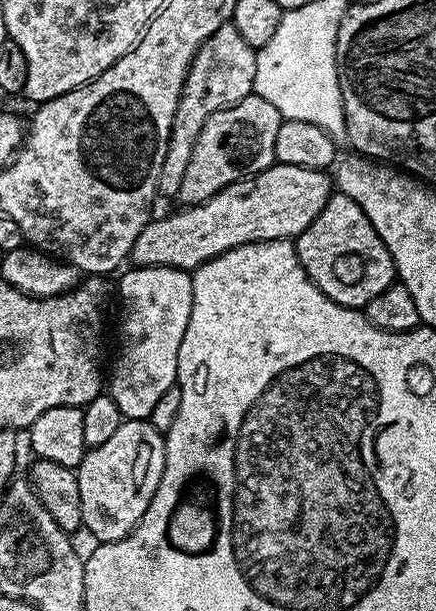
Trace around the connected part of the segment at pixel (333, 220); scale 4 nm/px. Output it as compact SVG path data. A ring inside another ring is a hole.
M340 192L330 196L326 206L320 211L320 215L316 215L316 219L297 234L296 248L304 271L314 280L316 287L320 287L320 291L324 291L328 299L346 305L350 309L362 309L372 299L376 299L380 291L384 291L396 281L394 260L388 247L384 247L380 235L376 235L364 211L360 211L360 207L355 201L348 199L348 195Z

